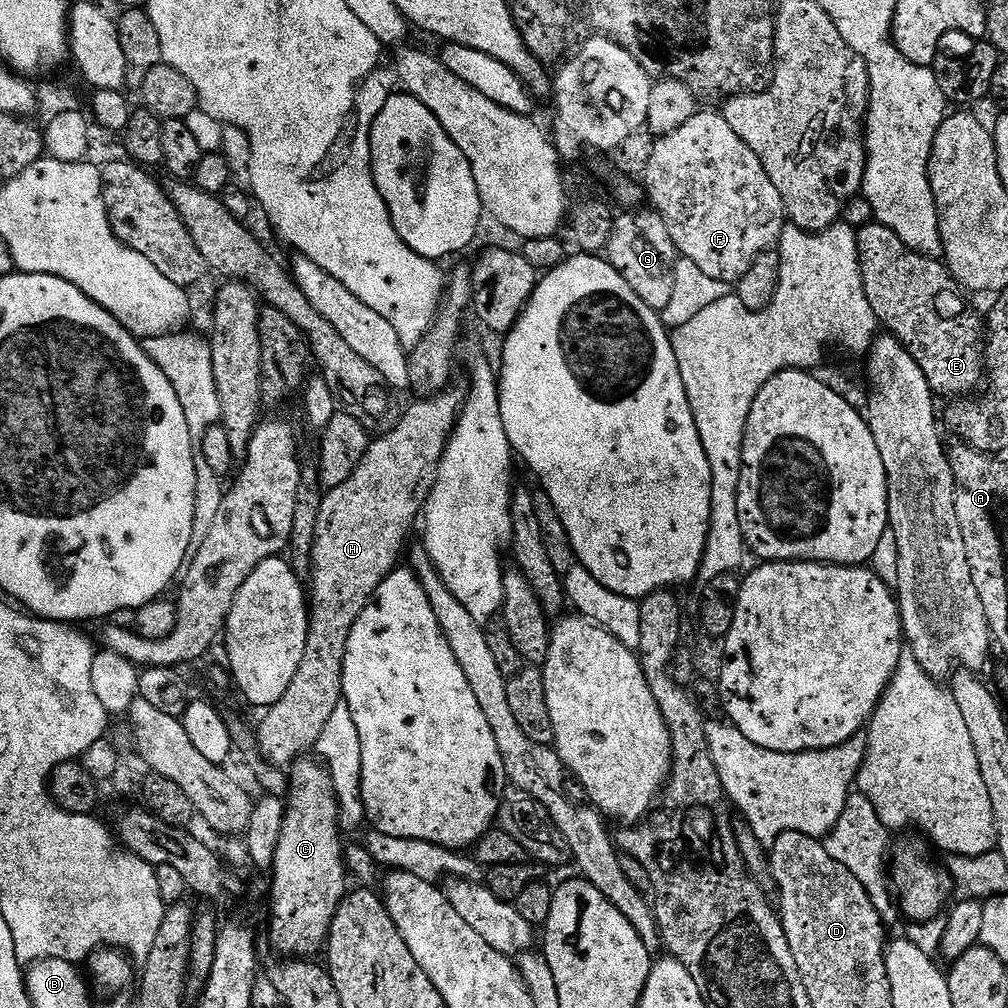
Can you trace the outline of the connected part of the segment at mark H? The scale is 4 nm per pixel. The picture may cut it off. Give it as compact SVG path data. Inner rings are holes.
M449 386L443 392L436 396L417 399L417 404L412 404L400 416L400 421L396 425L393 423L383 434L371 441L366 450L366 454L362 458L362 462L358 462L358 466L354 470L354 474L350 474L350 478L346 478L346 482L342 482L342 486L337 488L329 488L323 493L320 501L320 509L318 510L318 526L316 527L316 537L314 538L314 546L312 547L312 575L310 577L310 611L308 614L308 637L306 638L306 654L302 654L302 666L298 666L298 674L294 674L294 682L290 682L290 686L286 689L286 694L282 694L282 698L278 698L278 702L273 708L267 709L263 713L264 721L255 729L257 741L260 744L260 752L265 759L272 764L279 766L291 766L301 759L305 754L311 753L317 747L319 739L322 735L322 730L326 727L326 722L333 716L334 710L342 703L344 687L342 686L342 678L344 677L344 659L346 658L346 642L350 642L350 630L354 630L354 622L358 622L358 618L362 614L362 610L366 610L366 606L372 601L372 596L378 590L378 586L391 572L396 571L401 563L400 555L404 552L404 543L408 540L408 527L412 523L421 519L425 504L428 503L430 494L434 490L434 482L436 475L440 469L440 463L444 457L444 451L448 445L448 439L452 436L452 431L456 429L456 419L460 417L460 412L464 408L465 393L459 392L455 386Z

